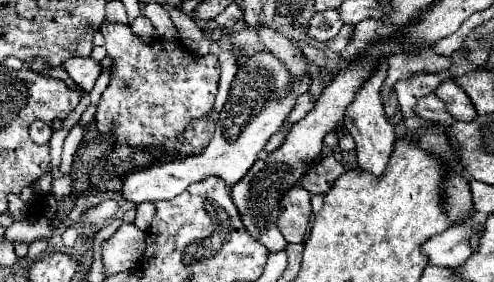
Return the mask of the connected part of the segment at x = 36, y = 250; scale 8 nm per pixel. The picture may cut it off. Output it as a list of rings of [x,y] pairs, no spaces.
[[[38,239],[38,241],[34,241],[34,243],[30,243],[30,249],[28,249],[28,259],[30,261],[36,261],[44,251],[46,251],[46,247],[48,247],[48,243],[46,243],[46,239]]]

